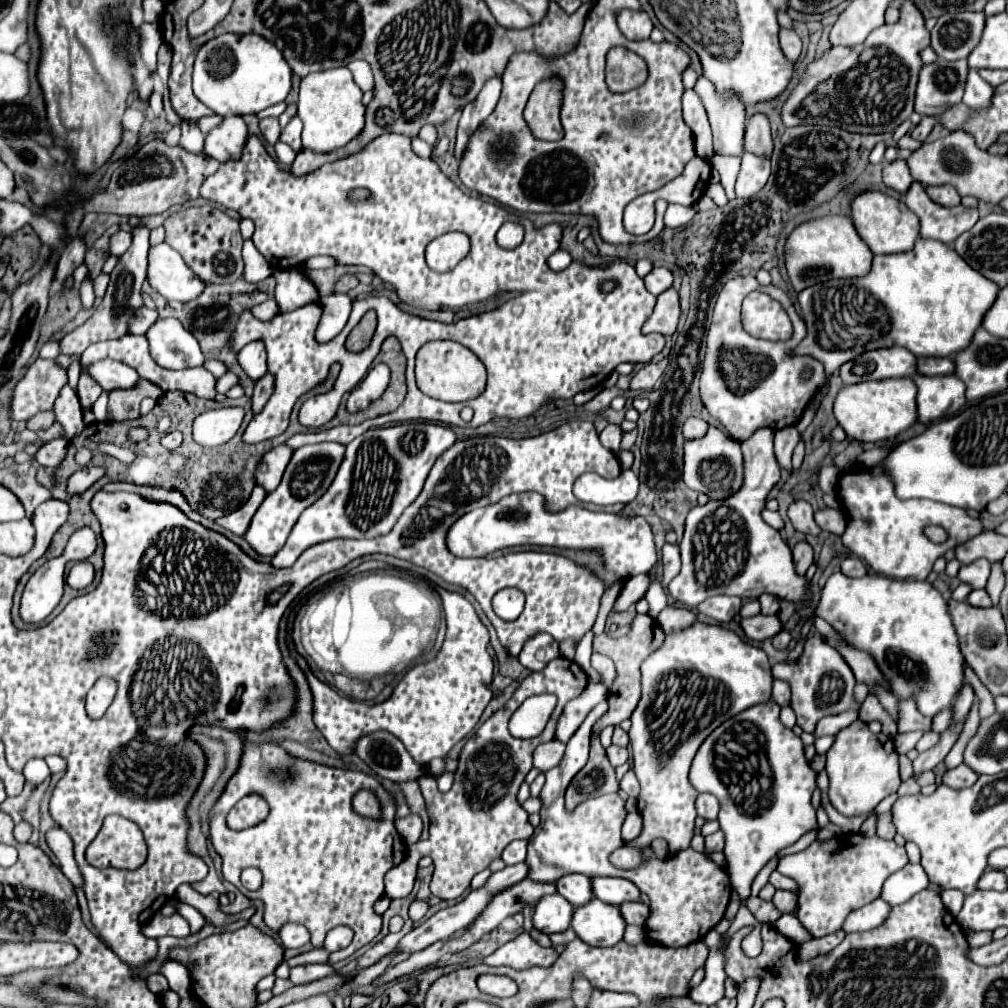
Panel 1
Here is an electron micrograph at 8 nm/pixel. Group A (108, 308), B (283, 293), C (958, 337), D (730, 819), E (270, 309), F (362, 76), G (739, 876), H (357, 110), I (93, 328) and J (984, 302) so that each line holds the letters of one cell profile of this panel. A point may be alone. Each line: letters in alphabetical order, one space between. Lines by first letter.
A I
B
C J
D G
E
F
H

